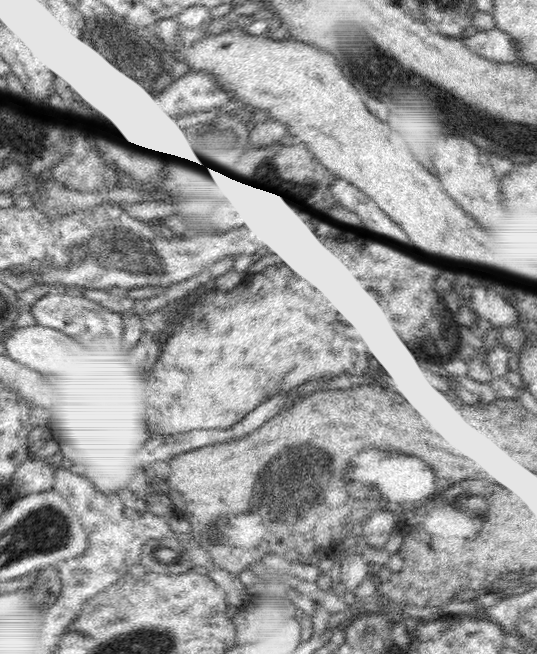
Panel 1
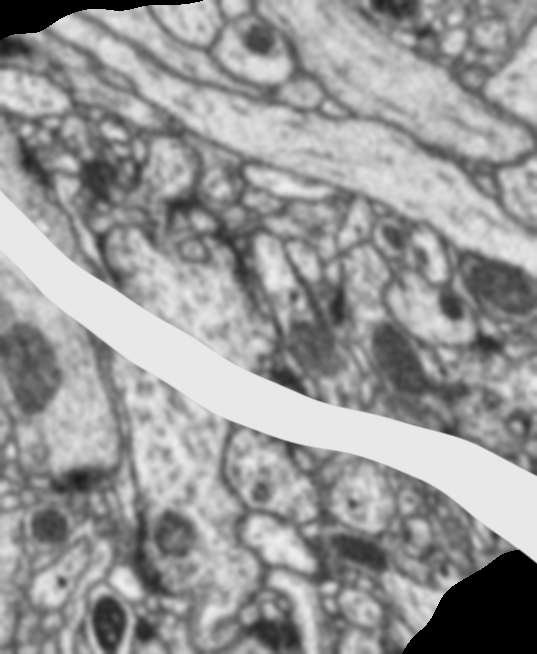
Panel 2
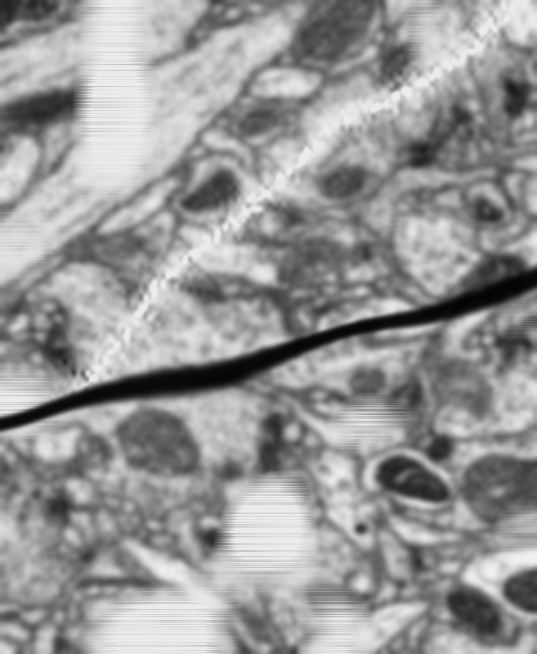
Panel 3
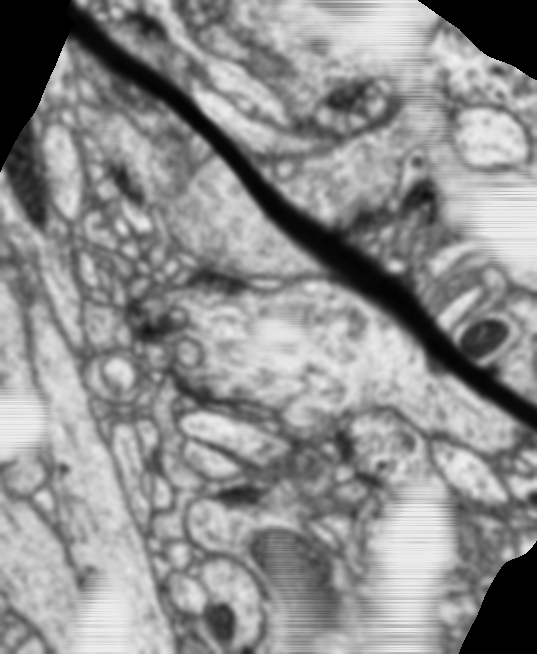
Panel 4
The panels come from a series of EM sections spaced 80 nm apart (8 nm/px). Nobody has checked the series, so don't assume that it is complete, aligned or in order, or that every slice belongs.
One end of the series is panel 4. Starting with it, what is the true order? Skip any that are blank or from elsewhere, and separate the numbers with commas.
4, 2, 3, 1

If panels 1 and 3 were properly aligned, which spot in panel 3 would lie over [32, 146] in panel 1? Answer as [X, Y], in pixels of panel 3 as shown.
[399, 153]

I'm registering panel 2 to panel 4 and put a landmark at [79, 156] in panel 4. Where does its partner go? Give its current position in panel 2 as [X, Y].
[19, 111]

